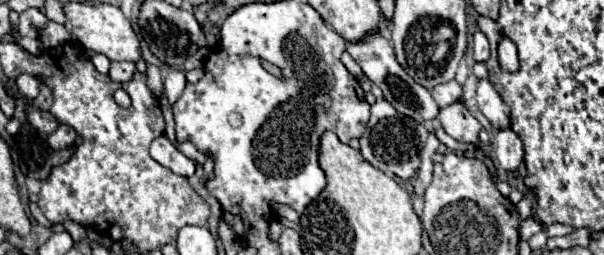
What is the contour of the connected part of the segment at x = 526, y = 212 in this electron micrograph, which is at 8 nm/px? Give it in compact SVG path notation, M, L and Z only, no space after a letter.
M529 192L527 196L524 196L523 199L515 205L521 220L525 220L531 216L534 196L535 192Z

